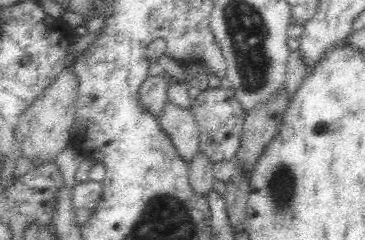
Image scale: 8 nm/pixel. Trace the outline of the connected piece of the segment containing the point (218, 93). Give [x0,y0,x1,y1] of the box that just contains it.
[191,88,245,164]

